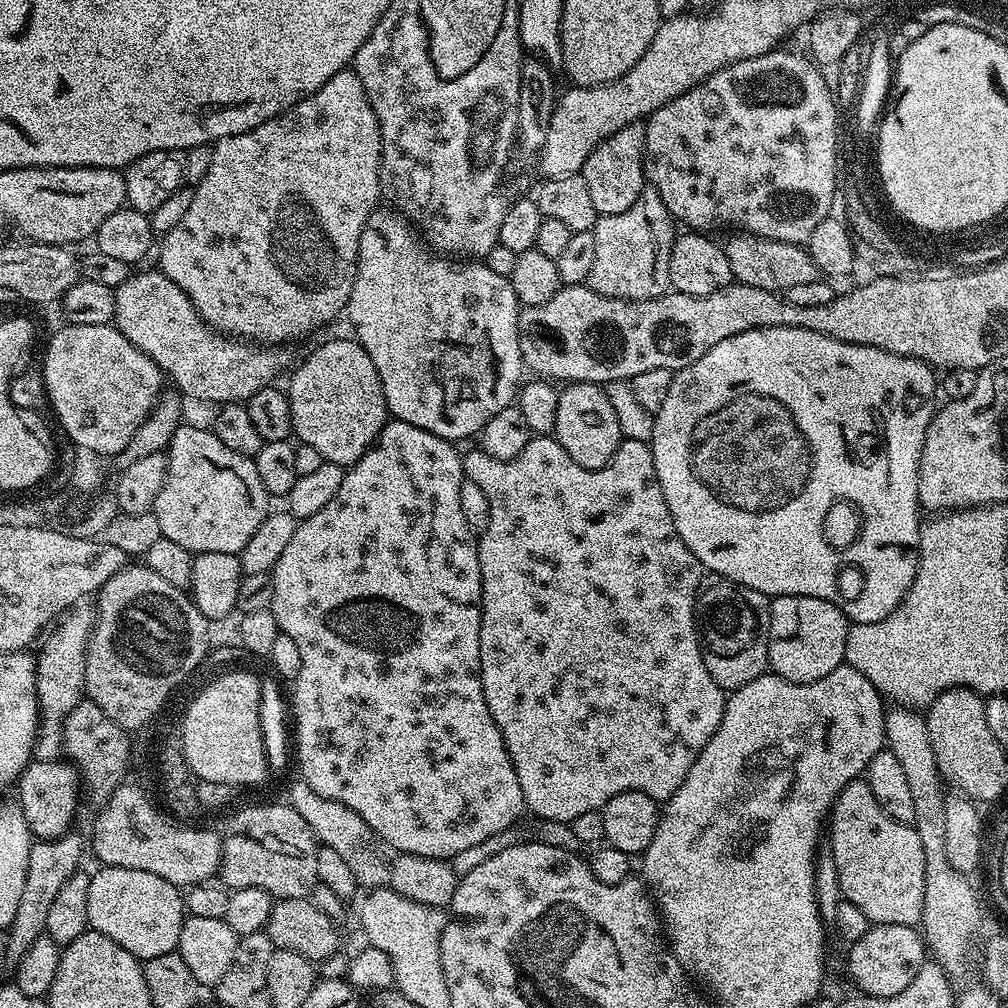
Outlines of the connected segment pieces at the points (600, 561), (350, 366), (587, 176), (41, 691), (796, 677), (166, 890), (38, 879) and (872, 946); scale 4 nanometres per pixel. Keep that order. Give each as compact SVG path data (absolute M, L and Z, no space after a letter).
M533 435L532 441L518 454L518 458L509 460L499 460L490 458L490 454L479 450L463 453L464 474L469 485L472 484L478 491L484 495L484 500L488 503L488 525L481 531L478 536L478 562L480 563L480 573L482 574L482 598L480 599L480 677L482 678L482 690L486 698L486 706L506 742L506 750L510 754L510 762L514 766L514 774L518 774L518 786L522 786L522 798L524 799L525 809L529 813L533 812L536 816L541 816L544 820L564 820L571 822L578 818L578 814L590 814L599 812L603 809L614 794L623 792L645 792L650 798L658 802L666 802L682 786L686 774L690 774L690 766L702 754L706 742L714 738L714 730L722 722L724 713L724 702L726 699L725 689L720 688L710 678L710 670L706 670L704 661L704 649L700 642L700 634L696 631L696 591L700 585L702 575L702 565L696 555L682 542L682 538L676 532L676 527L672 521L670 510L666 506L666 498L662 494L662 486L658 482L658 474L654 470L654 454L652 453L651 443L643 444L633 440L621 439L618 450L612 456L611 462L604 468L583 468L562 450L560 443L552 436Z
M355 338L328 340L318 345L299 364L300 361L291 373L292 381L286 384L295 439L306 446L314 446L314 450L318 450L327 463L345 466L356 464L376 443L376 437L390 419L382 382L378 378L378 370L374 370L374 362L370 362L370 354L366 354L360 341Z
M627 124L622 130L610 134L610 138L603 140L592 151L590 158L586 158L582 175L586 186L590 190L590 199L594 201L594 210L600 216L622 214L622 210L630 210L630 206L634 206L634 202L638 202L638 198L646 186L644 175L644 124Z
M88 604L71 608L53 627L54 632L36 656L35 690L41 709L33 759L38 762L58 760L63 753L63 720L80 704L85 695L85 654L95 624L95 611Z
M778 596L768 609L768 663L771 671L795 684L826 678L830 670L845 663L850 621L838 606L822 598Z
M107 866L97 869L97 872L91 873L92 881L86 902L89 929L106 934L106 938L114 938L114 942L118 942L122 950L130 950L130 954L134 954L141 962L158 958L158 954L177 951L176 943L186 915L181 889L166 882L166 878L158 878L158 874L150 874L146 870L126 870Z
M69 830L63 836L53 840L39 840L33 843L30 850L30 862L26 866L26 883L22 885L22 895L18 906L14 910L14 922L6 929L8 936L8 949L4 952L4 960L9 966L20 963L20 959L34 946L34 942L46 933L46 917L50 906L54 903L54 897L62 886L81 867L80 855L86 852L86 840L76 833L76 830Z
M873 924L862 938L851 941L848 952L848 976L857 984L859 991L866 996L890 998L902 994L914 974L926 963L926 945L923 935L913 926L897 924Z

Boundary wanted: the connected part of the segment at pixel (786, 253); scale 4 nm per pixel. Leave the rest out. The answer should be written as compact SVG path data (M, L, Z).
M736 230L722 247L730 262L732 279L735 283L746 286L758 286L758 290L770 290L787 294L790 286L798 286L821 279L822 273L814 266L814 258L810 258L807 247L781 240L768 240L764 236L756 236L753 232Z

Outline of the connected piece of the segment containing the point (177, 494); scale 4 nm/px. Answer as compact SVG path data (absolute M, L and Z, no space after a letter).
M180 427L166 449L168 469L162 482L162 490L156 496L154 513L157 516L161 534L170 538L170 542L178 542L178 546L186 546L193 554L198 552L217 552L218 554L239 554L250 542L254 530L262 526L270 511L270 497L266 486L262 486L262 478L258 478L255 459L243 456L230 446L218 442L218 438L207 427Z

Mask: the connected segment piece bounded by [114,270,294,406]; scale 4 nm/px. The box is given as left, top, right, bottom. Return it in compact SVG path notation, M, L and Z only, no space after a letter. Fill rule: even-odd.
M159 270L140 272L129 275L126 282L122 282L114 289L116 293L116 318L114 327L123 334L138 350L142 350L156 363L161 373L173 380L175 391L181 397L192 400L209 400L212 406L221 404L235 404L246 402L258 390L275 385L276 376L284 371L287 373L293 367L294 359L284 346L265 346L259 342L249 342L243 338L225 336L216 328L211 328L200 316L190 302L190 298L177 284L170 282L166 274Z

